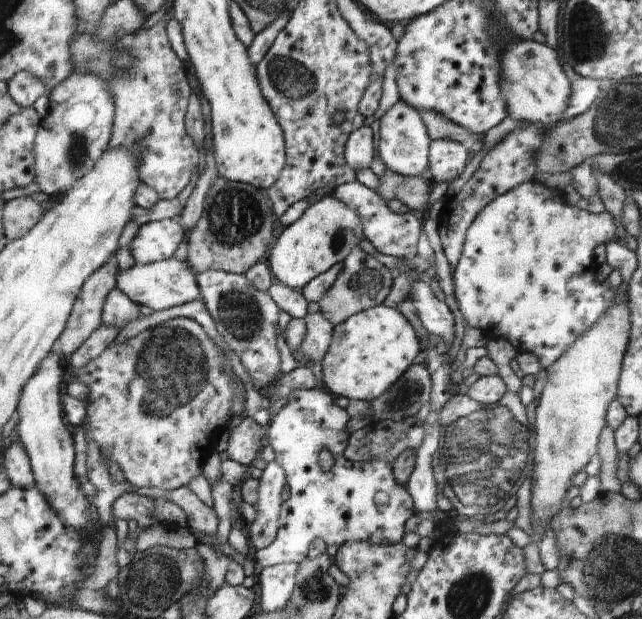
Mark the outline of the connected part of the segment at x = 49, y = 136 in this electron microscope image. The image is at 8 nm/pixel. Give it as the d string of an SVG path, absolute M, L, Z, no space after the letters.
M74 73L51 93L50 106L34 148L38 174L35 182L42 192L50 196L67 195L81 187L82 178L86 178L106 154L116 120L116 102L108 88L110 84L100 76Z

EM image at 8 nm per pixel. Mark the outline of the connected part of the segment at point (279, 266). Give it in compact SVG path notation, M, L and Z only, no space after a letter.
M322 193L306 208L304 214L294 224L284 228L274 245L274 250L270 251L270 258L267 258L267 261L273 276L280 283L292 289L304 289L314 277L332 269L334 265L342 263L348 256L350 248L358 246L360 238L362 238L361 216L352 207L346 206L346 202L334 197L332 193Z

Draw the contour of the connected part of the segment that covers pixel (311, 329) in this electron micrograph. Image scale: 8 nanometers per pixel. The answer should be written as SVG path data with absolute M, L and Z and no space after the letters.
M310 304L307 314L303 318L306 334L299 350L304 353L308 362L313 364L322 360L329 350L333 338L334 325L320 312L318 304Z

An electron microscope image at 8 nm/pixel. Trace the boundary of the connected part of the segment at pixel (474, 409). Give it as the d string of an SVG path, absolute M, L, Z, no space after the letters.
M488 338L485 348L488 360L495 361L500 368L500 374L506 385L504 396L496 404L484 406L468 395L455 393L438 412L442 447L433 457L433 475L440 494L444 494L452 503L453 515L466 519L483 518L487 514L496 513L501 505L516 495L526 478L532 478L534 468L535 428L531 421L531 410L526 409L520 400L519 394L523 384L510 367L510 361L516 357L518 351L504 338Z

